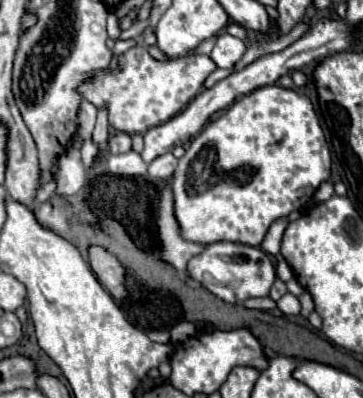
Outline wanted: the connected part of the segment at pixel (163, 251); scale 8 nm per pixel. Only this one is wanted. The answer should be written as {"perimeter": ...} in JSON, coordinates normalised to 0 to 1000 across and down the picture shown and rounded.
{"perimeter":[[[452,467],[441,477],[430,573],[435,573],[435,603],[441,603],[441,653],[479,668],[501,693],[518,698],[512,663],[523,648],[556,633],[562,618],[501,598],[490,553],[479,553],[479,497],[468,482],[468,467]]]}

